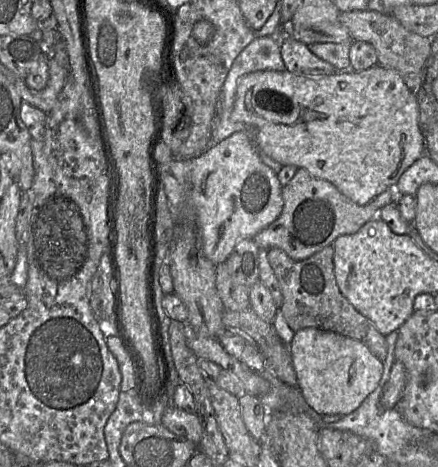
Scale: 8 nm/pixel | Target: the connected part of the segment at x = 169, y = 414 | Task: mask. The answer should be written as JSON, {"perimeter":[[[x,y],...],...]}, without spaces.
{"perimeter":[[[168,405],[162,410],[161,424],[172,433],[193,442],[199,449],[202,427],[196,413],[188,413],[174,405]]]}

